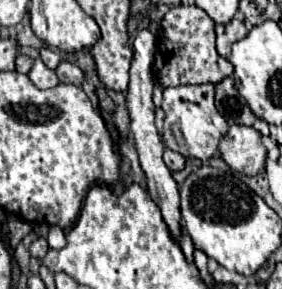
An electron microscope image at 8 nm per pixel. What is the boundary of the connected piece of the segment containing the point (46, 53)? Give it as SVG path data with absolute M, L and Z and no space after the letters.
M40 48L40 58L42 58L42 62L48 66L48 68L56 68L58 64L60 64L60 56L54 52L54 50L50 50L50 48Z

